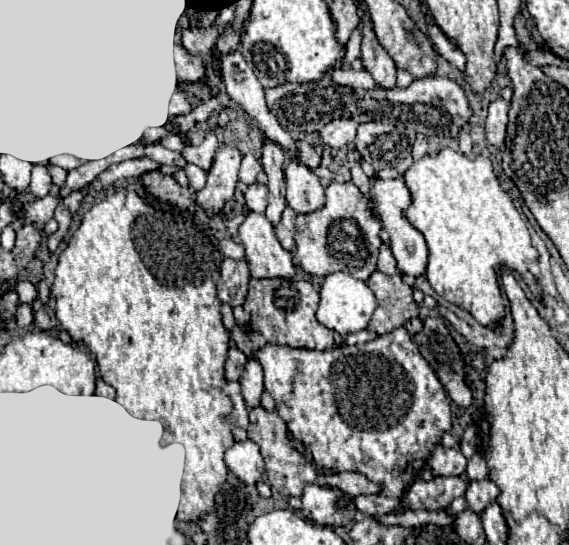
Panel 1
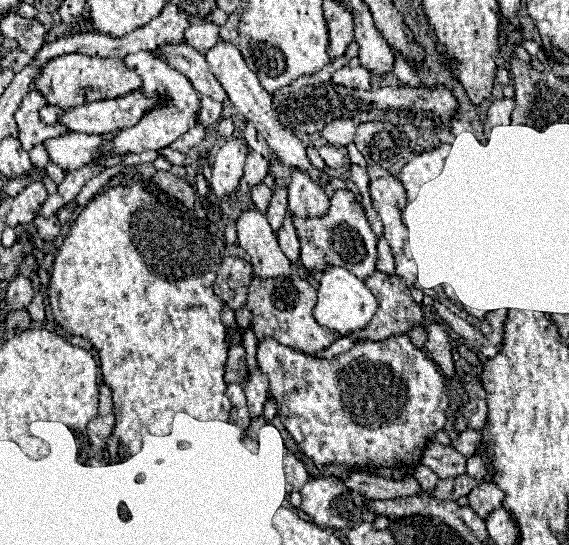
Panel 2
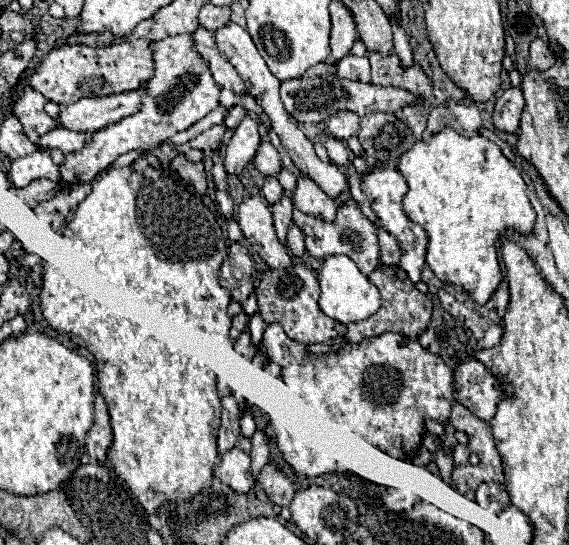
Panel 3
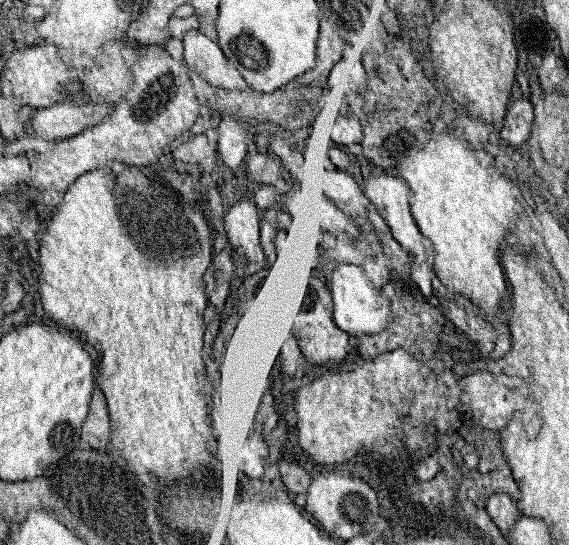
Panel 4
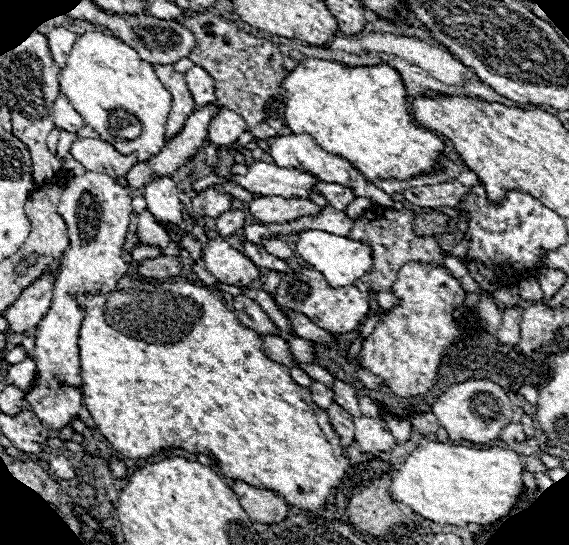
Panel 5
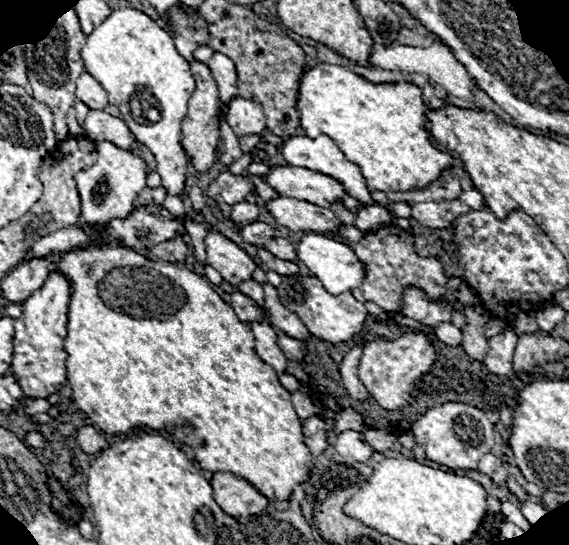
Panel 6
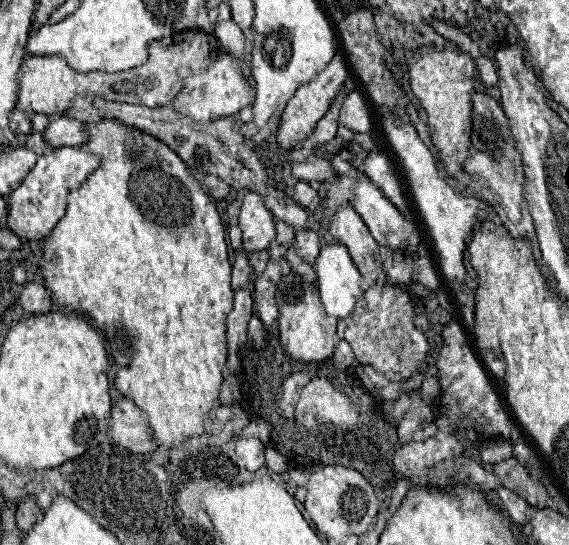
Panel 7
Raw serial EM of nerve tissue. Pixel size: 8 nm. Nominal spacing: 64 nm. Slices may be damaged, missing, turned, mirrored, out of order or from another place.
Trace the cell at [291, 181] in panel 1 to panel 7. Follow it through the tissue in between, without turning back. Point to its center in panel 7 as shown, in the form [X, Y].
[350, 229]

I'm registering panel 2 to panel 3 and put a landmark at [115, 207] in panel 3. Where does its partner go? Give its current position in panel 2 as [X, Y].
[108, 218]

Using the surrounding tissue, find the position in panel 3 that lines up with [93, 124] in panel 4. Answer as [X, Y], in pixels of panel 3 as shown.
[116, 117]

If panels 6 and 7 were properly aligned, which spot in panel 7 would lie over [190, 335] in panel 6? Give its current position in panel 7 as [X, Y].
[179, 267]

